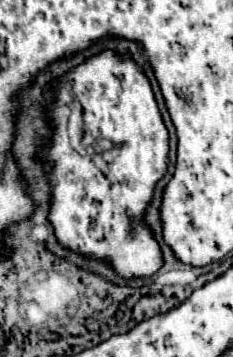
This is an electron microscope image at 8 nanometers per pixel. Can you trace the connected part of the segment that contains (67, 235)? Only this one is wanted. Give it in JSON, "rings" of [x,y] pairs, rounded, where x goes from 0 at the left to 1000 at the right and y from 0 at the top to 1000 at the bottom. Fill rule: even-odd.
{"rings":[[[451,137],[425,154],[373,160],[348,182],[313,188],[288,204],[288,216],[262,227],[262,238],[245,244],[245,261],[227,272],[227,305],[193,311],[185,322],[219,356],[219,395],[167,423],[159,445],[219,462],[210,496],[227,507],[227,524],[219,524],[219,546],[210,546],[202,613],[227,630],[245,681],[270,697],[356,714],[365,725],[408,725],[408,731],[459,737],[468,748],[485,748],[485,759],[511,776],[536,776],[536,782],[648,776],[657,765],[674,765],[700,748],[700,709],[691,709],[691,692],[682,692],[665,658],[614,630],[614,602],[657,563],[665,518],[717,485],[725,367],[700,345],[648,232],[639,232],[631,210],[614,204],[614,193],[588,182],[588,171],[554,148],[502,148],[485,137]],[[322,294],[339,294],[339,300],[399,294],[399,322],[425,328],[425,367],[494,367],[485,429],[476,429],[476,440],[442,434],[459,473],[468,473],[459,490],[442,490],[408,468],[408,457],[391,445],[408,429],[399,412],[365,412],[365,395],[348,389],[348,401],[356,401],[348,412],[365,423],[339,429],[305,406],[296,317],[305,317],[305,300],[322,300]]]}

